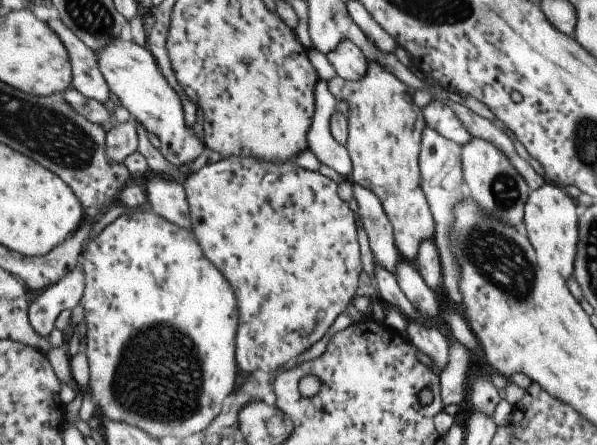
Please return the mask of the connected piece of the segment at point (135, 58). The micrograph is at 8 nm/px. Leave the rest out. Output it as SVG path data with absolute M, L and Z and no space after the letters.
M117 38L107 48L99 51L99 54L95 54L95 57L109 92L129 112L135 123L147 134L156 136L161 156L177 168L192 164L202 153L204 144L197 139L192 127L186 125L179 97L162 77L145 47Z

